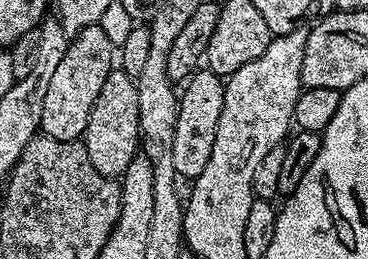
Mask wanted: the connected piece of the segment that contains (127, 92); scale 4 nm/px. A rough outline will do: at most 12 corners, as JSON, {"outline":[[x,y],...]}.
{"outline":[[120,69],[104,77],[84,142],[118,179],[140,153],[140,93]]}

